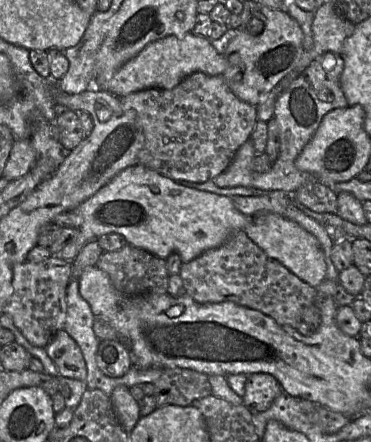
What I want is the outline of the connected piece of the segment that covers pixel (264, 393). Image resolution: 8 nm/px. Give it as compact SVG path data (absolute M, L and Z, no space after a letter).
M256 373L248 375L245 384L243 405L252 413L269 409L276 398L283 393L278 380L269 374Z

